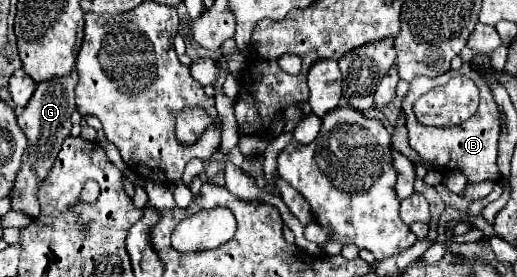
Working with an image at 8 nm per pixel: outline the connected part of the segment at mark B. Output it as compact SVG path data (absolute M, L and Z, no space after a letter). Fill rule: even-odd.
M463 63L463 67L460 69L450 70L436 78L424 76L414 78L413 83L409 83L409 93L403 99L403 109L407 113L409 145L419 153L421 161L433 165L439 171L461 171L471 185L483 183L483 181L497 183L501 179L501 173L499 173L499 167L497 167L497 141L499 141L499 135L501 135L499 107L497 107L487 83L485 83L485 77L471 63ZM458 75L473 79L475 85L479 87L481 103L479 103L477 113L471 119L467 119L465 123L455 125L455 127L425 127L423 123L417 123L417 119L413 115L413 103L415 103L416 98L420 98L431 89L445 85L450 79Z

